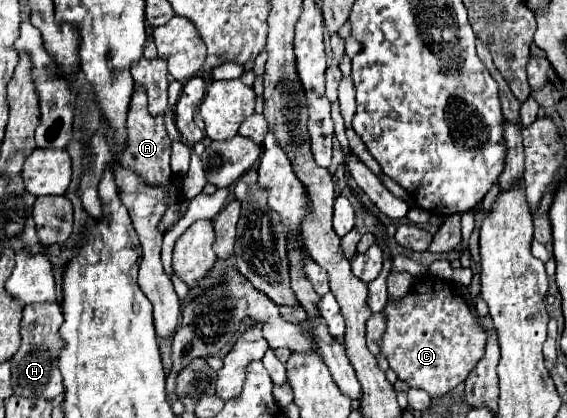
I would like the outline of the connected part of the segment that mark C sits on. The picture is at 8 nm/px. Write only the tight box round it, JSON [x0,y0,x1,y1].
[381,275,487,397]

